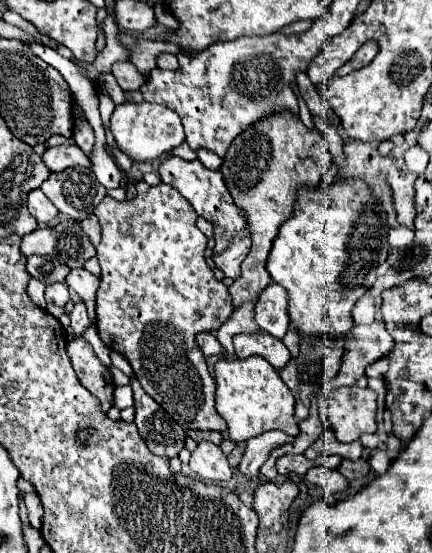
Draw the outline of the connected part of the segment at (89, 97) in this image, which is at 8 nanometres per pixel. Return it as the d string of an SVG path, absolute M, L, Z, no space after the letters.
M26 41L26 45L46 63L50 63L54 69L60 71L60 75L66 79L66 83L70 85L70 91L72 91L72 97L74 101L82 107L84 111L84 117L88 119L88 123L92 125L94 133L100 135L104 133L104 127L102 127L102 119L100 119L100 111L98 111L98 95L94 91L94 85L78 71L78 67L70 61L70 59L64 59L62 55L58 55L54 49L42 45L42 43L34 43L34 41Z

